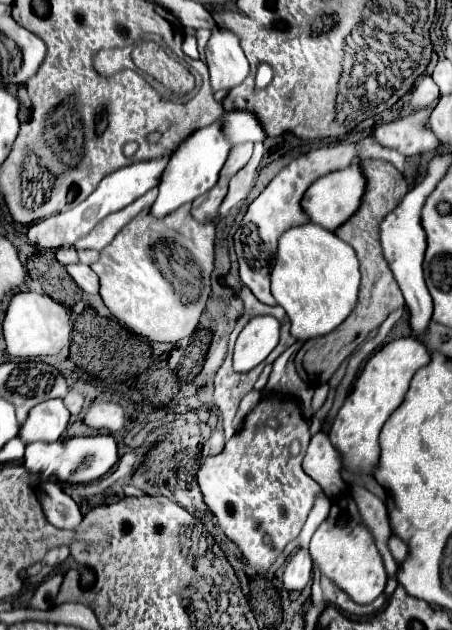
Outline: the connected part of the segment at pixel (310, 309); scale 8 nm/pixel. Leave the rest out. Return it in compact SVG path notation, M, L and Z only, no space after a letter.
M315 223L291 227L281 235L271 271L271 293L291 319L291 335L309 341L337 329L357 305L359 295L359 261L351 245L335 233Z

